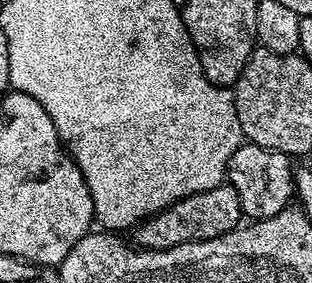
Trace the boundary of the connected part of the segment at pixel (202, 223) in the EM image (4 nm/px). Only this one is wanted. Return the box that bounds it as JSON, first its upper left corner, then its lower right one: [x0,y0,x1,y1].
[133,183,243,249]

